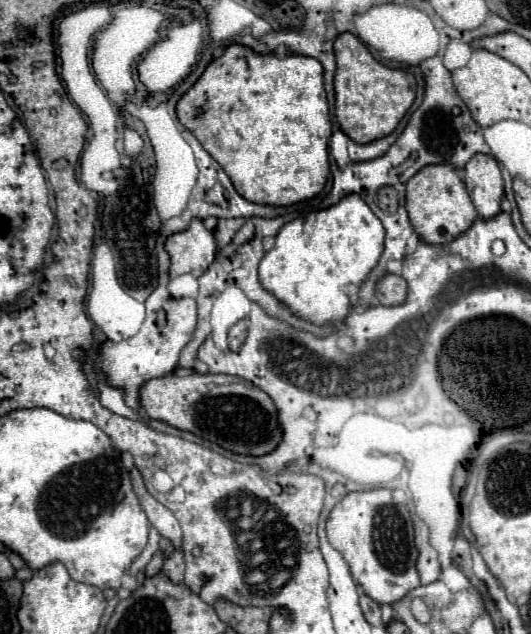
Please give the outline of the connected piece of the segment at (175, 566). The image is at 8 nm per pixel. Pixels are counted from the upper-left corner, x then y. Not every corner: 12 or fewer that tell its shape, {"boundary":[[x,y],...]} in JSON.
{"boundary":[[173,551],[163,565],[163,573],[173,581],[183,581],[183,551]]}

